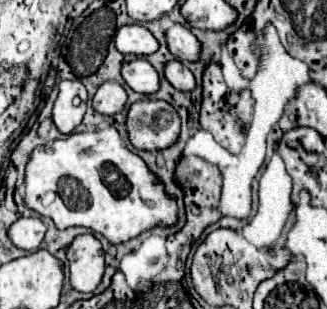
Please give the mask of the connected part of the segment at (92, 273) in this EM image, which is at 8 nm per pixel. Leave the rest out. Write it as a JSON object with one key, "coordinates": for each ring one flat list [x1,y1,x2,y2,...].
{"coordinates":[[93,234,77,236,67,248,67,258,71,268,71,286,79,292,93,292,101,284,105,272,101,242]]}

